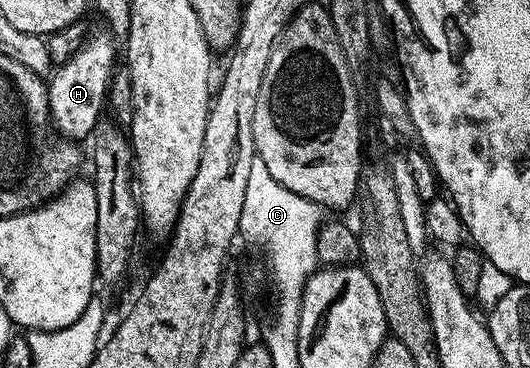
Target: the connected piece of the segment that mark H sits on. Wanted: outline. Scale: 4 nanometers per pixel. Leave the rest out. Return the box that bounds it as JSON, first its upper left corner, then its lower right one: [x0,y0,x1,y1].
[47,34,116,141]

